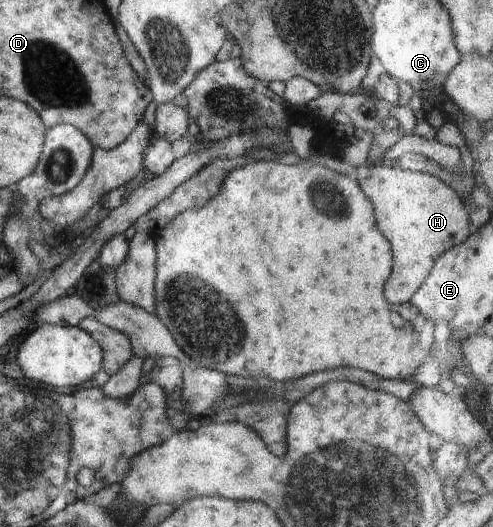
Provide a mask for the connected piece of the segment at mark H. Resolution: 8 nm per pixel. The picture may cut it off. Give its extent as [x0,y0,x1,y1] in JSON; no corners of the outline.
[355,162,473,305]

